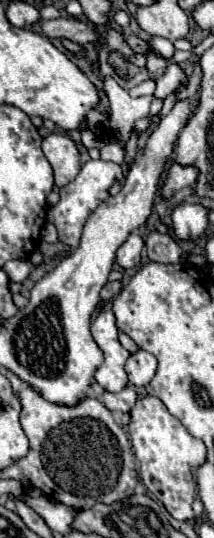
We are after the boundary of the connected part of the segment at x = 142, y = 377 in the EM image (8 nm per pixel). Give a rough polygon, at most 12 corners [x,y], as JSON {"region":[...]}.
{"region":[[138,350],[126,362],[134,386],[146,386],[156,374],[156,358]]}

